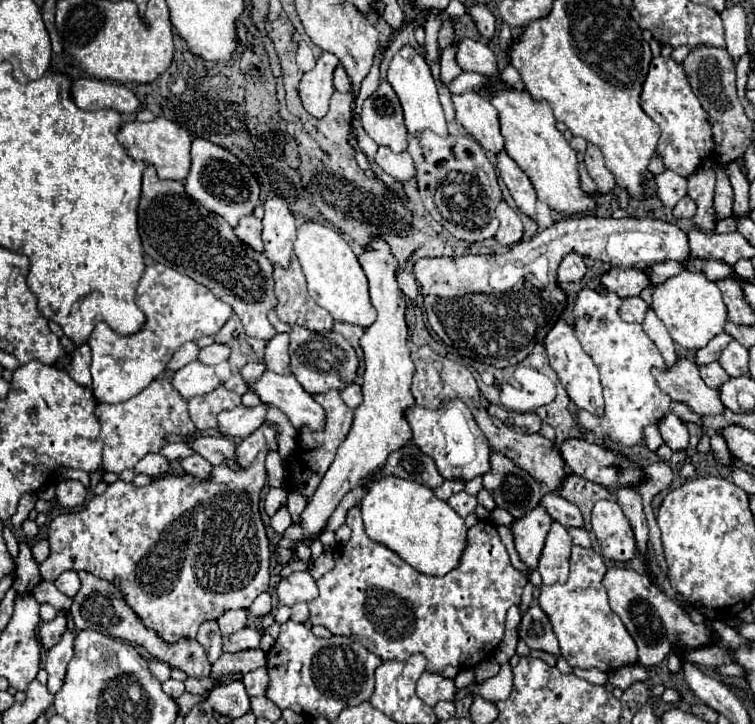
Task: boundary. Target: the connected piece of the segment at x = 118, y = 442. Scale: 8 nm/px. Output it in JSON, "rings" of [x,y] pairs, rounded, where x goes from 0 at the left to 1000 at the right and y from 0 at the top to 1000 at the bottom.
{"rings":[[[212,519],[207,522],[196,536],[191,536],[185,544],[175,547],[167,555],[159,558],[127,558],[127,577],[135,588],[132,605],[138,613],[138,649],[159,655],[167,646],[177,646],[183,635],[188,635],[199,624],[209,624],[220,608],[220,599],[233,602],[249,602],[260,591],[254,588],[254,580],[249,575],[249,555],[228,539],[228,530],[223,522]]]}

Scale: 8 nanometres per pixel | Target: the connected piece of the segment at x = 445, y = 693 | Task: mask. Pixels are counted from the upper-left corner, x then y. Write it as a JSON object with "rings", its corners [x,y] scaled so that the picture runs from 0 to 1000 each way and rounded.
{"rings":[[[562,928],[551,945],[551,959],[559,970],[567,975],[577,975],[585,967],[601,967],[604,950],[601,942],[593,936],[585,936],[583,931]]]}

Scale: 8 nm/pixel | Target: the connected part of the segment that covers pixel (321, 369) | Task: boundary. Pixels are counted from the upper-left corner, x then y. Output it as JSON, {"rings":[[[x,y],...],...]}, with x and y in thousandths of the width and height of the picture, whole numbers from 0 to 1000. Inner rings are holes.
{"rings":[[[387,450],[384,508],[387,508],[387,517],[392,519],[392,525],[397,528],[397,533],[411,544],[426,544],[426,541],[434,541],[440,536],[445,536],[445,539],[453,536],[450,547],[464,564],[472,564],[479,555],[477,533],[469,528],[472,511],[474,511],[472,486],[464,478],[464,472],[445,459],[411,459],[400,450]],[[461,528],[466,528],[466,530],[461,530]]]}

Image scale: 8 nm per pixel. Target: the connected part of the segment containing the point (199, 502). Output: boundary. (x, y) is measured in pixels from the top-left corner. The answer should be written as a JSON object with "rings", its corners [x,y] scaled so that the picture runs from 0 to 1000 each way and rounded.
{"rings":[[[347,586],[339,597],[334,597],[328,605],[323,605],[321,613],[313,616],[310,638],[315,641],[315,649],[307,649],[299,641],[289,641],[289,644],[281,644],[281,655],[275,660],[270,660],[270,663],[262,663],[254,655],[217,655],[217,657],[201,660],[199,669],[185,671],[185,674],[177,671],[175,666],[154,663],[151,669],[143,671],[143,677],[135,685],[125,685],[106,707],[103,704],[101,707],[87,707],[87,710],[74,713],[66,721],[66,729],[64,729],[66,771],[53,779],[53,798],[64,801],[64,804],[72,804],[87,787],[98,787],[98,790],[114,787],[114,790],[135,798],[135,801],[148,804],[162,818],[167,834],[188,856],[188,862],[193,867],[204,870],[207,878],[212,884],[217,884],[220,890],[233,890],[241,881],[257,884],[268,859],[289,856],[302,843],[318,843],[318,840],[326,843],[326,840],[331,840],[331,834],[339,829],[339,823],[352,818],[355,809],[358,809],[358,751],[355,751],[352,729],[350,729],[350,721],[347,721],[347,713],[344,713],[344,677],[347,677],[350,666],[352,666],[352,649],[350,649],[352,624],[355,622],[366,622],[366,619],[368,619],[366,616],[366,597],[355,586]]]}

